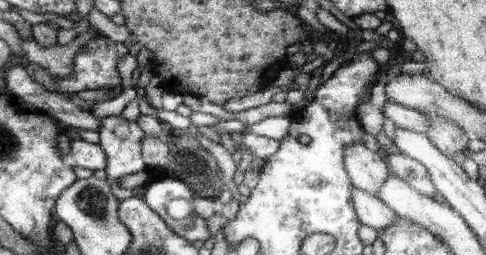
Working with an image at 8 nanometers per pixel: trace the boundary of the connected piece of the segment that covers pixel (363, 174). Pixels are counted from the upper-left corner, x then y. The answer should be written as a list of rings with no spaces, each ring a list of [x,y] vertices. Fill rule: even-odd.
[[[364,143],[347,145],[344,150],[345,171],[349,173],[353,186],[378,195],[380,186],[390,176],[384,159],[377,152],[370,151]]]

